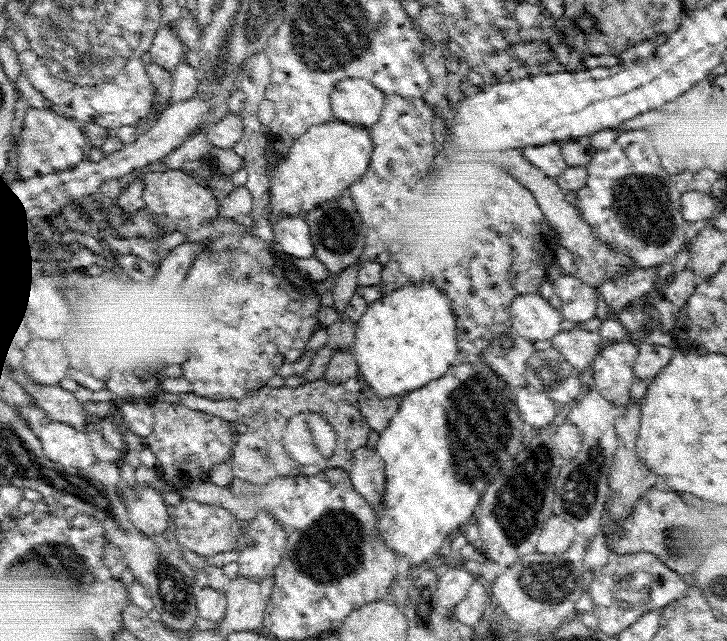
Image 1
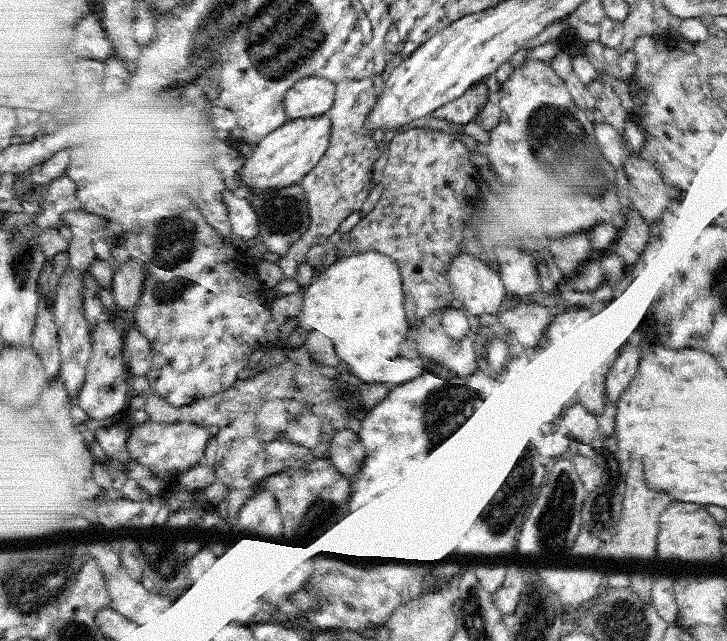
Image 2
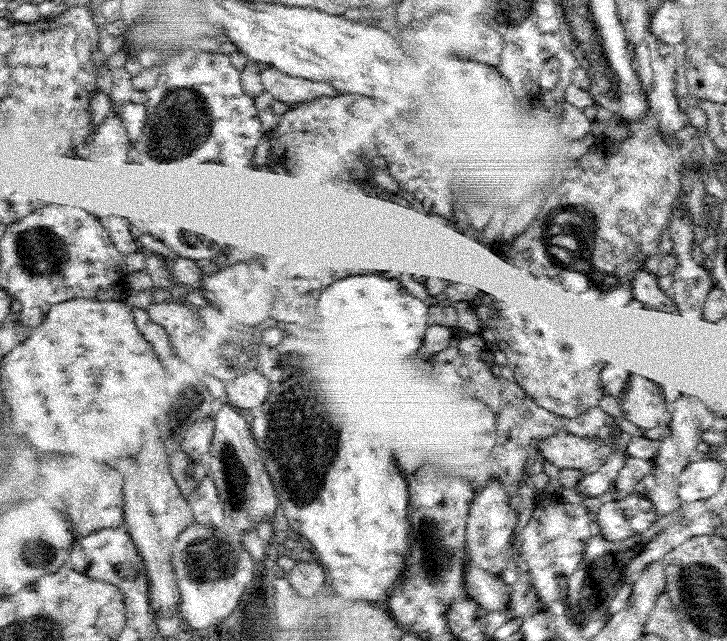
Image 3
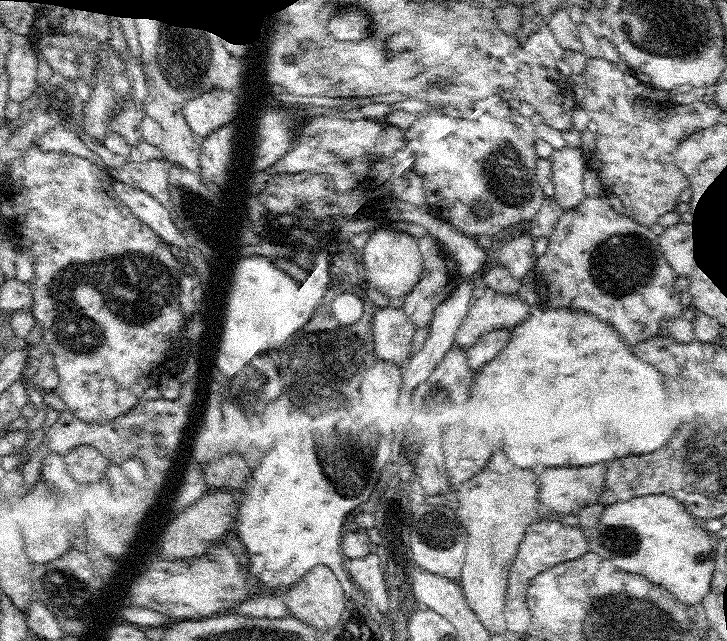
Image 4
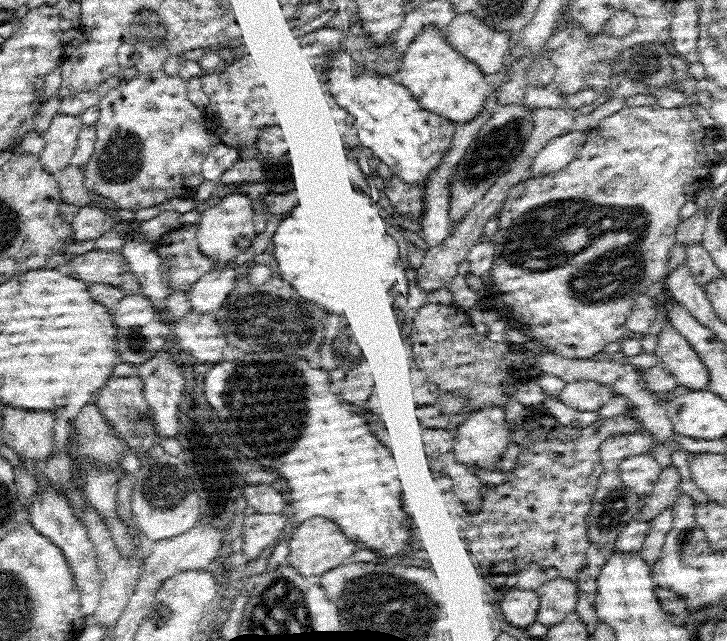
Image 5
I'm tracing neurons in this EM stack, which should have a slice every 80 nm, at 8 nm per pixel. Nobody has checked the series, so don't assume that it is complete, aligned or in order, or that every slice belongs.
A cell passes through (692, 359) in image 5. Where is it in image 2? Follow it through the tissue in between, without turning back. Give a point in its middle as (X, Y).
(106, 389)

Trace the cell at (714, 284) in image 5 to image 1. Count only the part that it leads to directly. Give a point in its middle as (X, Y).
(48, 362)

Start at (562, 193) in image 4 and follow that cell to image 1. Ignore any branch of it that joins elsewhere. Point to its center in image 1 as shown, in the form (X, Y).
(712, 247)

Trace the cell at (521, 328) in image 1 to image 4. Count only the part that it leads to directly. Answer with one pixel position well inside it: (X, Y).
(394, 263)

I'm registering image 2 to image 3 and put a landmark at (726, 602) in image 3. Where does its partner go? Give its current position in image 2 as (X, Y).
(24, 569)

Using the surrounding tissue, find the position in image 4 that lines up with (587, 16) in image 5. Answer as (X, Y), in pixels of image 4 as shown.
(110, 63)

